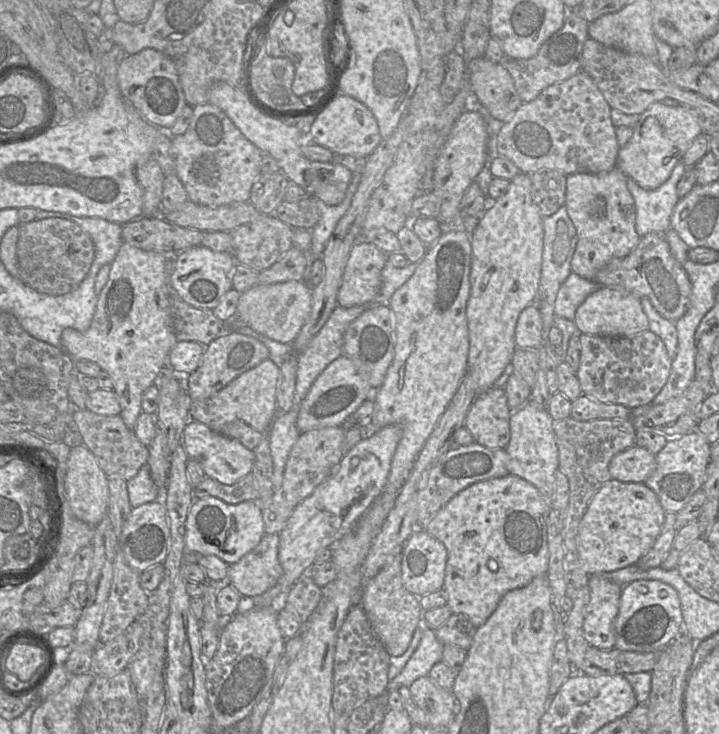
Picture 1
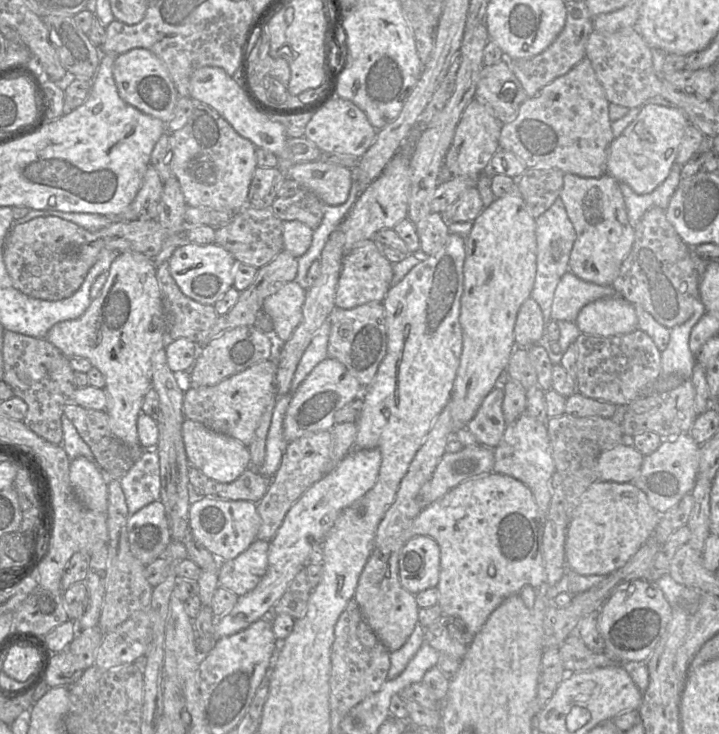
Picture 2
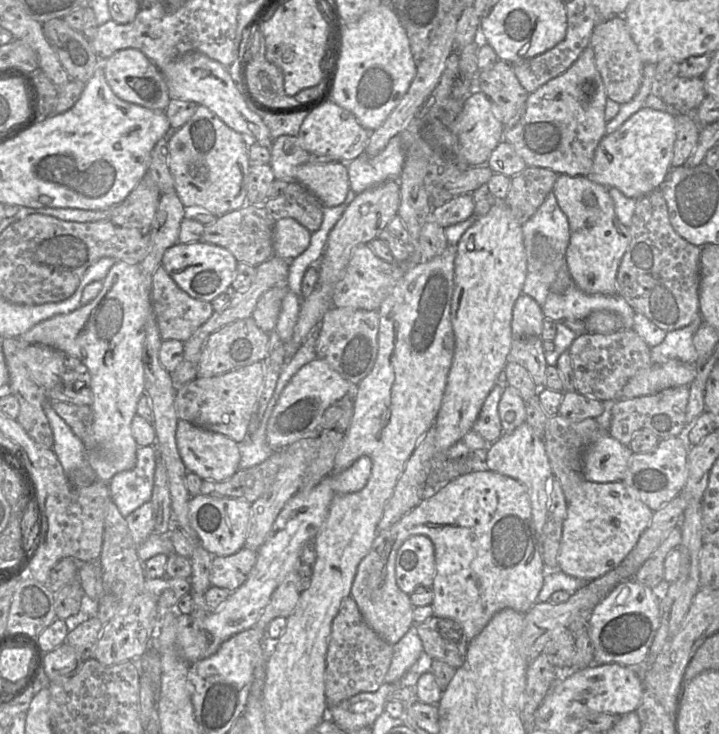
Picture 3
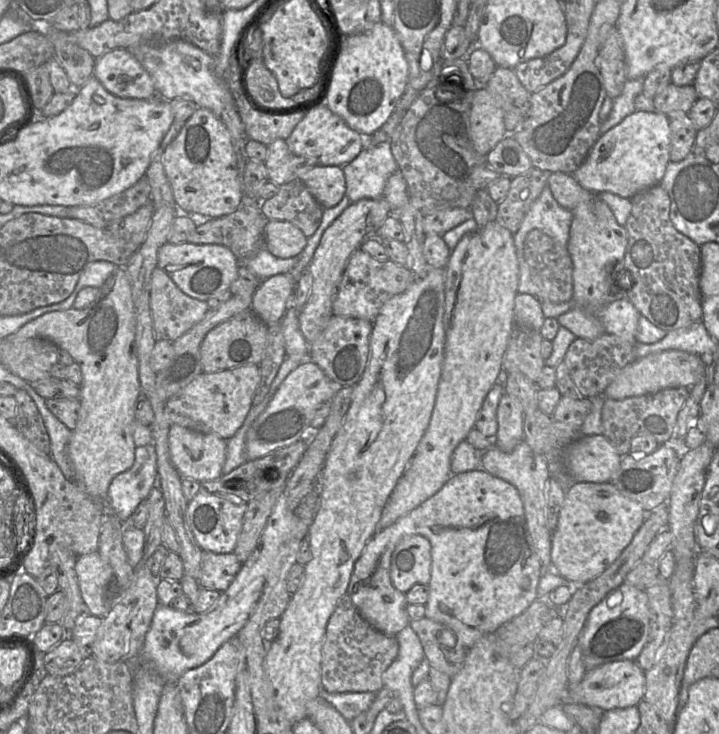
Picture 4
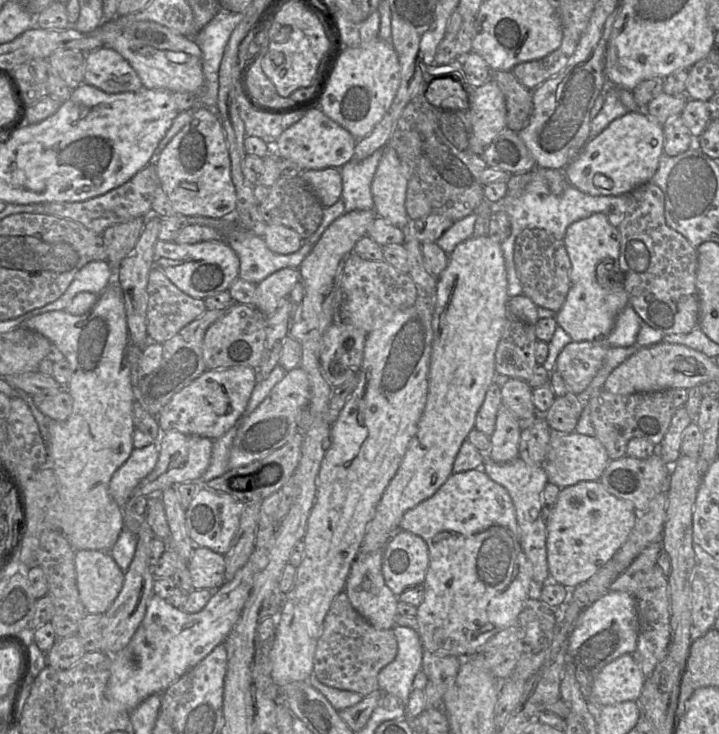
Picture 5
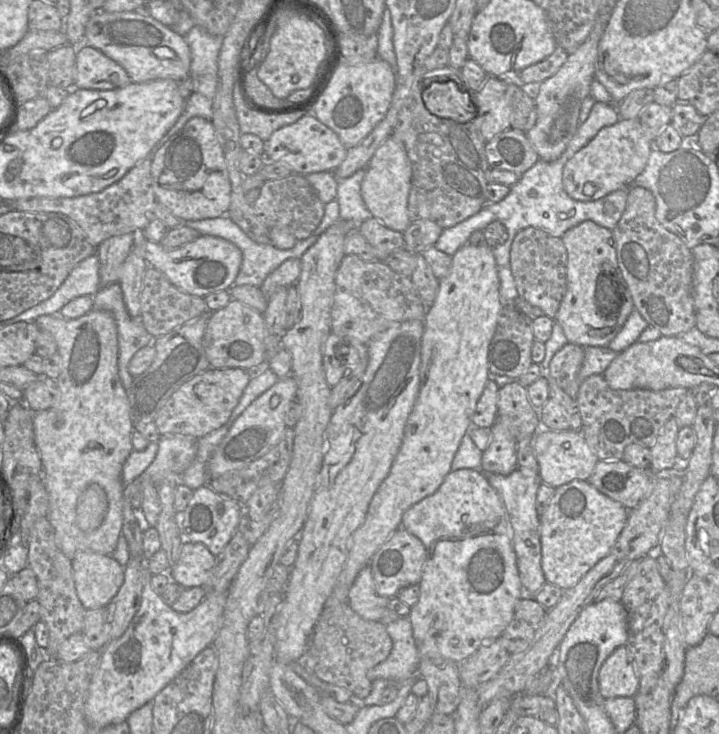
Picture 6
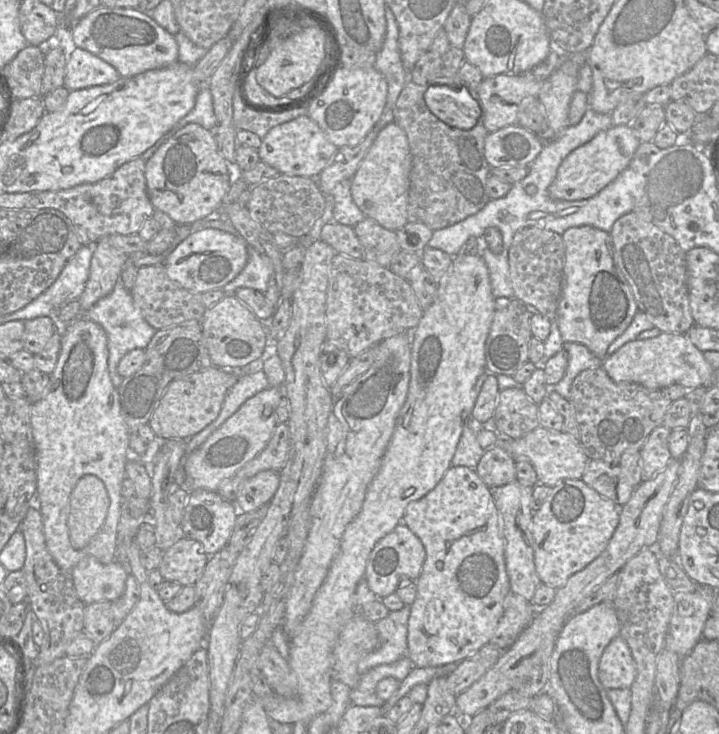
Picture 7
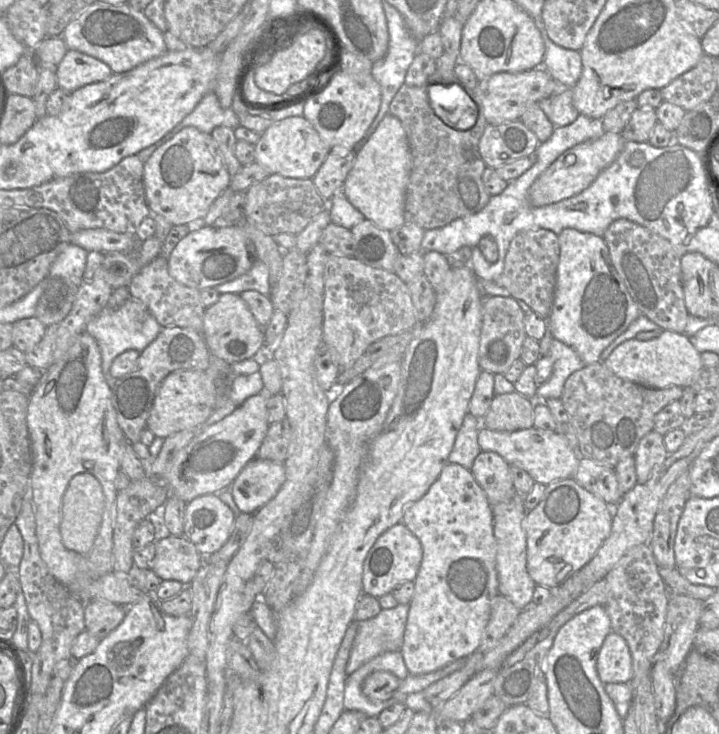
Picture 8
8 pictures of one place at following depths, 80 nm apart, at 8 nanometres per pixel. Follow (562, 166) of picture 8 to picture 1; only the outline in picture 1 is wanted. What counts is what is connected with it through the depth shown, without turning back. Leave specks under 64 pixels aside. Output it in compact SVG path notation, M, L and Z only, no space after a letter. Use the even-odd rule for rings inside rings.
M662 102L650 105L633 127L629 141L620 147L616 167L646 190L660 187L702 129L693 114L684 106L668 106Z

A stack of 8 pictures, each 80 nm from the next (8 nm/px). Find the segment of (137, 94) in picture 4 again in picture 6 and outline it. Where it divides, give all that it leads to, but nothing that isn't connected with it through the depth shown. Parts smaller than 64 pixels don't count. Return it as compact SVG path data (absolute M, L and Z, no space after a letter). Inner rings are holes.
M88 45L76 48L76 88L113 90L132 83L125 69L97 48Z

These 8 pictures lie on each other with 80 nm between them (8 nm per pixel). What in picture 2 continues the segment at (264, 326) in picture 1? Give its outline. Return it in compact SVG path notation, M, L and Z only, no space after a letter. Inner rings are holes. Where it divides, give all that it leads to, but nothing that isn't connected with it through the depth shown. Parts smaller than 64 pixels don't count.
M291 281L263 301L262 311L271 318L280 341L287 341L301 322L305 294L306 289Z

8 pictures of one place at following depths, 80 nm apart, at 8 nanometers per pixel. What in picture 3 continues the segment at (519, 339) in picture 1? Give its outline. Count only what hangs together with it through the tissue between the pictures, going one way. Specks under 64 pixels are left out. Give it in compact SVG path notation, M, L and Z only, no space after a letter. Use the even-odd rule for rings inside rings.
M522 293L513 307L513 338L525 336L541 337L545 320L542 307L532 297Z

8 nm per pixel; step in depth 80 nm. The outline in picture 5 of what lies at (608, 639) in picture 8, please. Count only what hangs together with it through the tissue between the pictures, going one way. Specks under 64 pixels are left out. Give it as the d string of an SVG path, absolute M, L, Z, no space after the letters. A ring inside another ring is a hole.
M623 654L606 664L593 681L589 699L592 706L601 707L624 701L637 701L640 697L646 677L631 654Z

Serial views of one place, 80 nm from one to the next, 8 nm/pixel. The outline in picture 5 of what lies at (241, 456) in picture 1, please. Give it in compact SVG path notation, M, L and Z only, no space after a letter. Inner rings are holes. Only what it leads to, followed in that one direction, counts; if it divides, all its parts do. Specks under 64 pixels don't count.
M169 430L163 432L160 436L159 441L159 456L158 461L154 467L154 469L134 488L131 493L131 496L127 502L129 506L133 506L135 500L142 497L160 497L161 492L165 489L171 488L173 486L178 486L181 483L196 483L200 484L199 479L208 469L211 456L212 456L212 448L213 448L213 440L206 437L187 435L176 430Z

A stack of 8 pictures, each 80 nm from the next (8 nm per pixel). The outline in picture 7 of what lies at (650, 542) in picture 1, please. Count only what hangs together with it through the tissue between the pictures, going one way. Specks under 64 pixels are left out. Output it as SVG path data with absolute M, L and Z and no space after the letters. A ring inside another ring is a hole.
M567 479L551 488L531 524L535 569L541 583L562 588L573 574L596 559L618 526L621 508L581 479Z

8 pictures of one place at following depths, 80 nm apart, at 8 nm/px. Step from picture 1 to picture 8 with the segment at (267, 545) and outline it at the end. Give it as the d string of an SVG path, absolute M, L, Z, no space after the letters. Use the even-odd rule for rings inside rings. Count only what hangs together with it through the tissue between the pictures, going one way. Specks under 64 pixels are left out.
M169 535L154 542L155 557L151 563L151 570L162 580L175 580L189 586L204 564L204 556L196 549L195 545L184 536Z

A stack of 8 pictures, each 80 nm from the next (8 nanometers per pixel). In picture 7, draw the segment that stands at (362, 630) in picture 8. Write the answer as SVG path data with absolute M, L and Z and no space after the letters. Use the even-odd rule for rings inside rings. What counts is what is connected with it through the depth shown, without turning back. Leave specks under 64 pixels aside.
M405 605L401 610L390 611L388 616L375 623L380 645L358 664L358 673L365 674L374 667L391 664L408 653L408 621L411 606Z

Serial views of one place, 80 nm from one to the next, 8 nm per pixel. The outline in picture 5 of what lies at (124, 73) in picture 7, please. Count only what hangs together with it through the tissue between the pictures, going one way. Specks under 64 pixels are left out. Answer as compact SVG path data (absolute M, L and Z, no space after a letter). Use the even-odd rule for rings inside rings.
M117 18L100 26L103 47L116 50L138 74L143 87L167 90L171 93L190 92L199 95L204 82L202 52L194 38L180 35L173 30L151 21L137 21L129 25L118 23ZM166 51L183 52L185 61L175 63L168 60Z

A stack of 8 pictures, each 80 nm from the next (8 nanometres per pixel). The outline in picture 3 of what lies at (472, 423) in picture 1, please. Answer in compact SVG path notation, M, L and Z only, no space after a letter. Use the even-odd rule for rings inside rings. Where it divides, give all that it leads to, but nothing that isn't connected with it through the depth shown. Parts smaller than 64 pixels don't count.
M496 384L493 386L472 426L472 430L478 433L488 443L496 441L502 435L498 405L503 389L504 387Z

